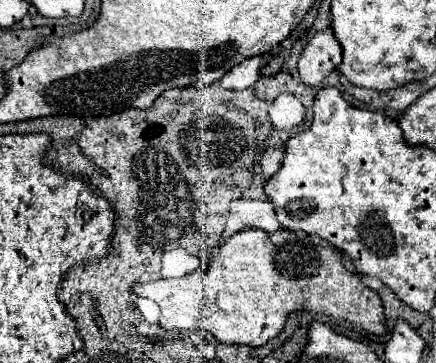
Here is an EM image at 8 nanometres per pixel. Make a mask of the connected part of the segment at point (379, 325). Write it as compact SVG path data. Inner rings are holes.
M248 228L232 234L222 244L219 241L206 252L202 254L206 255L205 261L201 262L186 248L174 248L162 256L162 280L132 286L132 294L150 298L160 306L160 326L176 328L176 332L202 330L228 344L264 346L284 328L290 312L310 310L346 318L370 334L380 336L386 332L378 294L344 266L342 256L332 246L314 242L302 232L282 228L268 234Z

